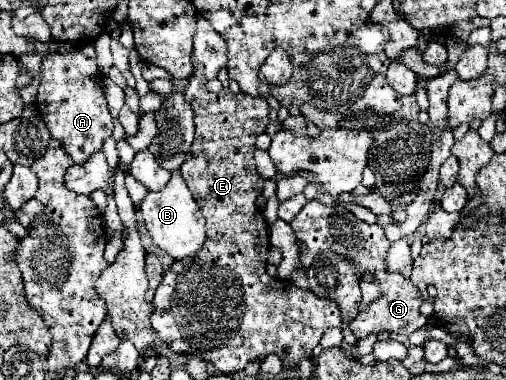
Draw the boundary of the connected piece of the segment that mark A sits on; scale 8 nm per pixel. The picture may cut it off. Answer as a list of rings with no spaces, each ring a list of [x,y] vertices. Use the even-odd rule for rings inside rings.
[[[75,45],[75,51],[49,53],[41,63],[43,81],[37,91],[37,109],[47,123],[49,133],[59,139],[75,163],[87,161],[93,153],[101,151],[101,145],[113,131],[113,117],[107,109],[107,99],[101,87],[101,73],[95,59],[83,55],[81,47]]]

